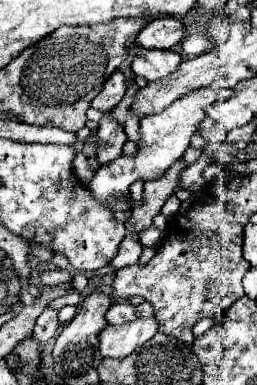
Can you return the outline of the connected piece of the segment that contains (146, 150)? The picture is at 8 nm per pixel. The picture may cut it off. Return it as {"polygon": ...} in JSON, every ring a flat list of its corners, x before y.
{"polygon":[[199,88,189,92,187,96,175,100,169,108,165,108,159,114,149,114,141,118,141,148,133,158,117,158,111,160,109,164,103,164,99,172,93,176,89,188,95,194,97,200,109,202,113,200,113,194,117,192,129,192,129,186,143,178,143,180,153,180,159,178,177,158,183,156,185,148,191,142,191,136,197,132,197,124,205,118,205,108,217,100,229,98,233,90,211,90,211,88]]}

